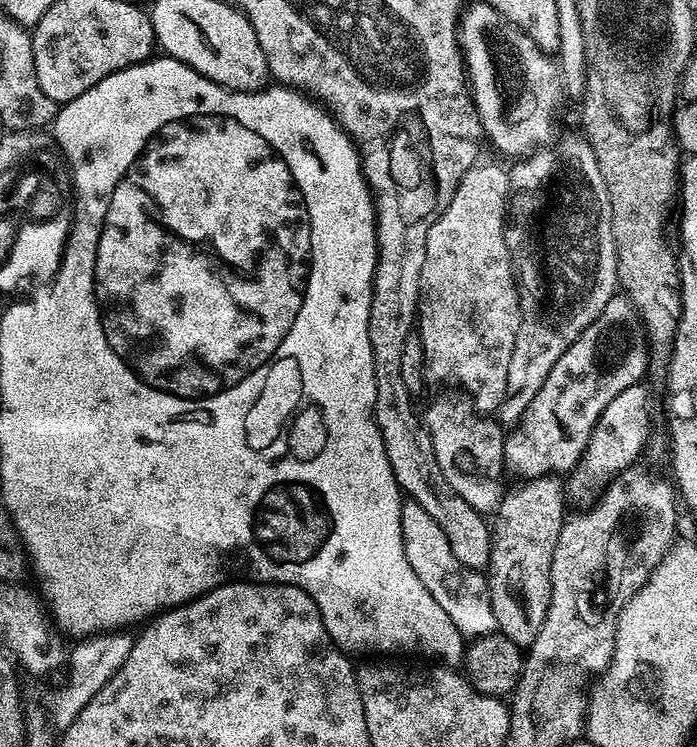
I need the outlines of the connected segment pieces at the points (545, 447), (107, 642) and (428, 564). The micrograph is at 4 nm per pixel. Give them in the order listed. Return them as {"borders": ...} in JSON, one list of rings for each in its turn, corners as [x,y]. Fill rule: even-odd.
{"borders":[[[[623,294],[612,296],[610,302],[606,302],[606,310],[602,310],[562,358],[554,362],[542,390],[538,390],[534,402],[526,406],[518,430],[505,435],[505,469],[524,480],[571,473],[584,456],[602,410],[606,410],[626,386],[634,386],[645,379],[649,359],[648,336],[635,306]]],[[[124,630],[93,634],[83,642],[77,643],[80,645],[73,652],[71,649],[66,665],[68,664],[68,676],[72,679],[72,684],[64,684],[61,688],[54,689],[48,696],[48,704],[46,703],[46,711],[53,729],[63,730],[70,727],[74,718],[82,714],[86,702],[90,702],[90,698],[94,698],[94,694],[98,694],[98,690],[102,690],[102,686],[110,682],[110,678],[114,678],[114,674],[126,662],[132,649],[133,637],[127,636],[128,634]]],[[[408,498],[400,505],[400,521],[402,522],[402,538],[404,539],[404,553],[418,578],[422,578],[422,586],[434,594],[434,602],[446,610],[450,622],[458,626],[458,630],[465,638],[477,638],[497,631],[494,618],[494,606],[490,606],[490,594],[488,593],[488,581],[485,573],[480,570],[465,568],[464,564],[454,556],[454,550],[450,548],[450,542],[426,514],[426,510],[414,499]]]]}

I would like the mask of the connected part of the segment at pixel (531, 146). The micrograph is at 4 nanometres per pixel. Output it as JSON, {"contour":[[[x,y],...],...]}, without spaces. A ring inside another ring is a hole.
{"contour":[[[486,2],[472,4],[469,8],[467,5],[467,7],[461,11],[458,27],[460,29],[460,51],[464,54],[464,66],[468,73],[468,86],[472,94],[472,101],[474,101],[476,109],[478,110],[478,118],[484,127],[487,143],[492,143],[504,156],[516,156],[512,158],[520,158],[525,154],[535,153],[532,151],[534,151],[539,144],[544,144],[551,138],[552,124],[548,120],[555,118],[556,111],[560,108],[560,99],[565,99],[566,96],[566,89],[562,83],[562,77],[557,61],[553,59],[549,53],[545,52],[543,48],[539,48],[537,44],[528,37],[528,33],[522,31],[514,22],[510,22],[510,18],[506,18],[498,10],[494,10],[494,6],[490,6]]]}

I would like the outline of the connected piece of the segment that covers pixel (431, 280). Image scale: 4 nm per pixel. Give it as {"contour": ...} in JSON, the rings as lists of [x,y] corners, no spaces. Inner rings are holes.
{"contour":[[[477,162],[458,182],[454,190],[454,198],[450,198],[450,206],[436,219],[434,226],[426,234],[426,262],[422,262],[420,275],[420,302],[418,305],[418,328],[420,341],[424,347],[424,366],[429,377],[436,380],[453,380],[453,385],[459,386],[467,395],[472,397],[476,411],[480,414],[492,414],[499,409],[500,403],[506,396],[506,378],[510,370],[510,356],[514,354],[516,339],[520,333],[520,292],[516,288],[516,274],[512,267],[512,255],[506,246],[504,229],[508,215],[508,201],[510,199],[510,176],[496,164]]]}

